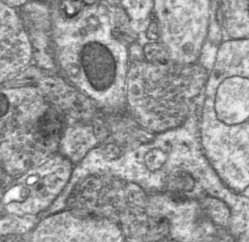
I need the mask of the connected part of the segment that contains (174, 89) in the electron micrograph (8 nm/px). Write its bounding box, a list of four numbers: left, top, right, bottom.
[126,60,208,134]

